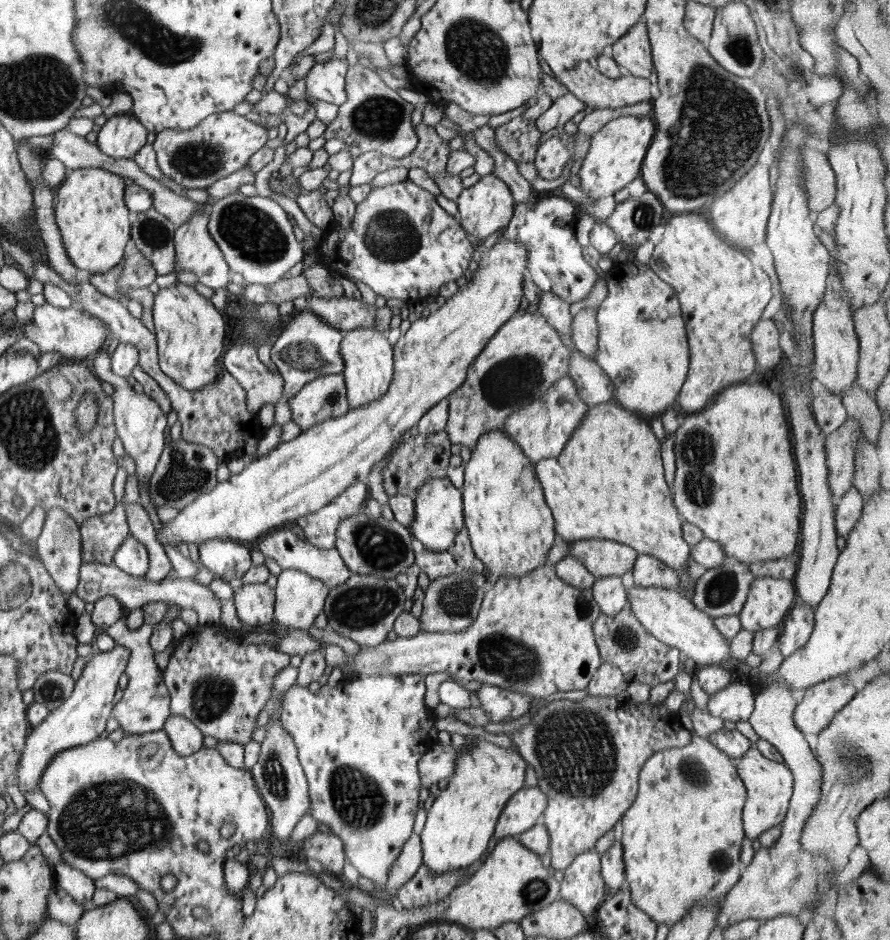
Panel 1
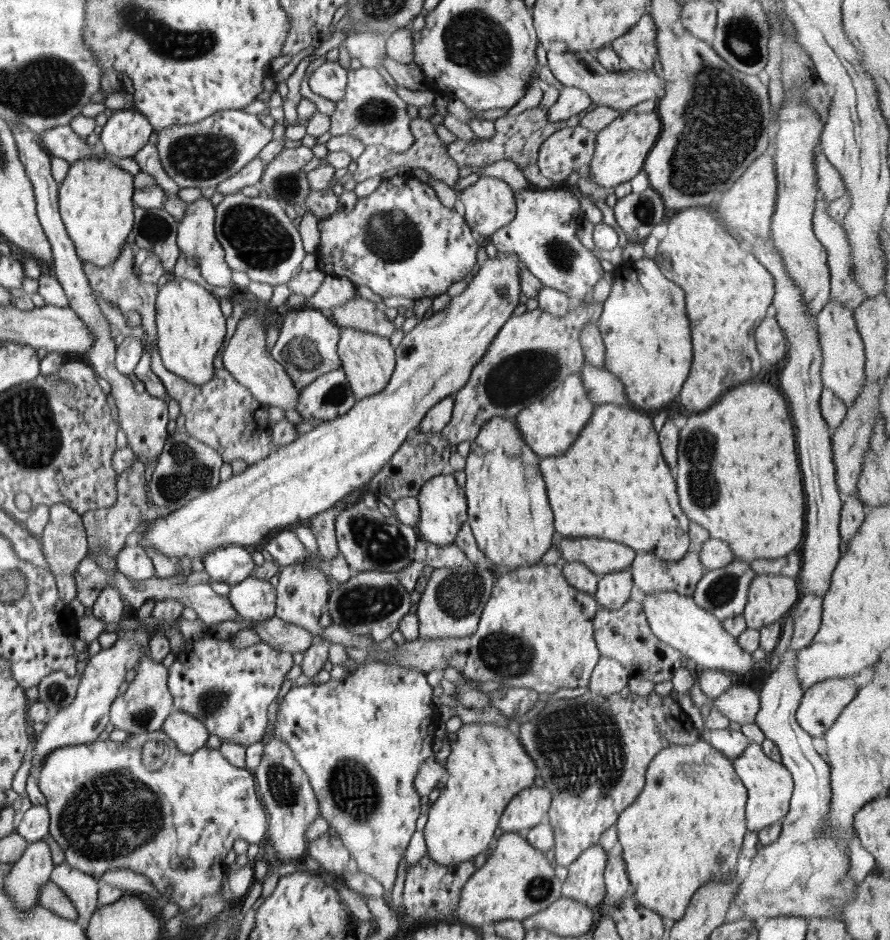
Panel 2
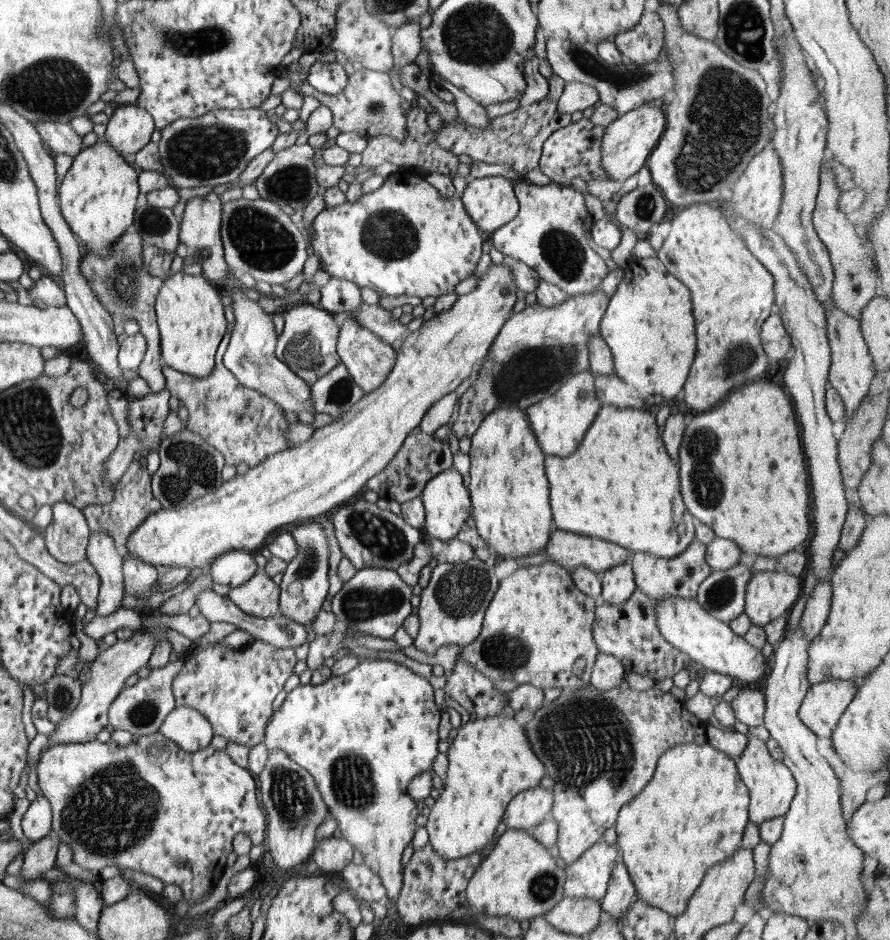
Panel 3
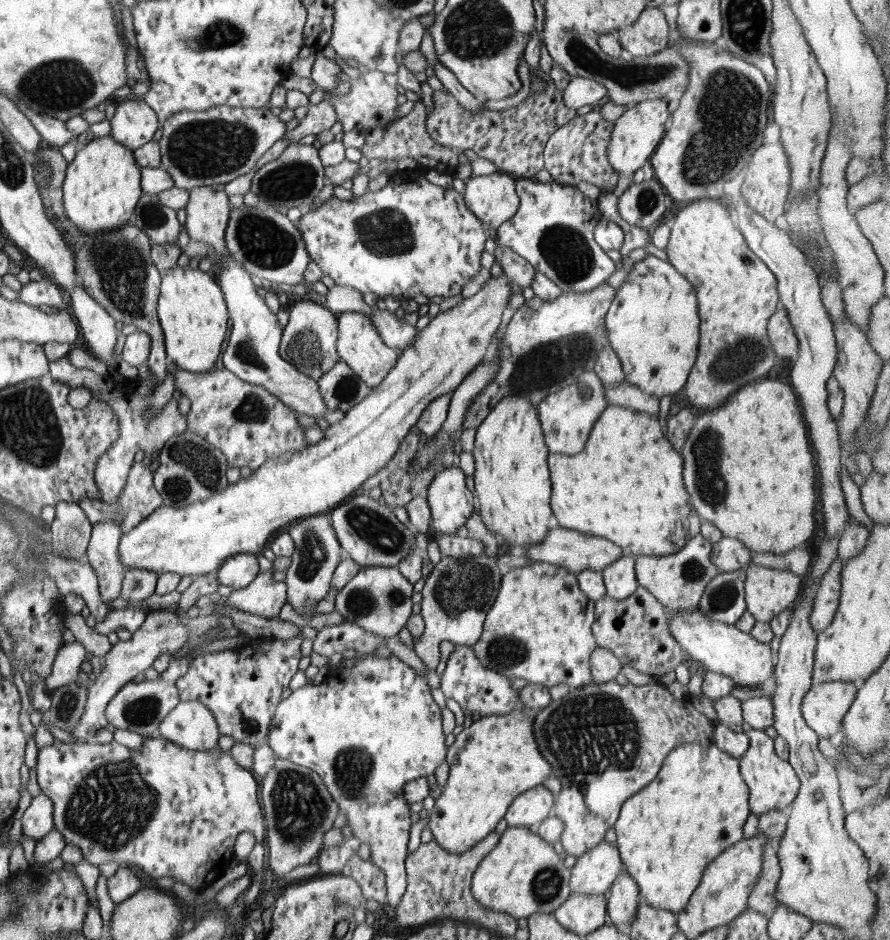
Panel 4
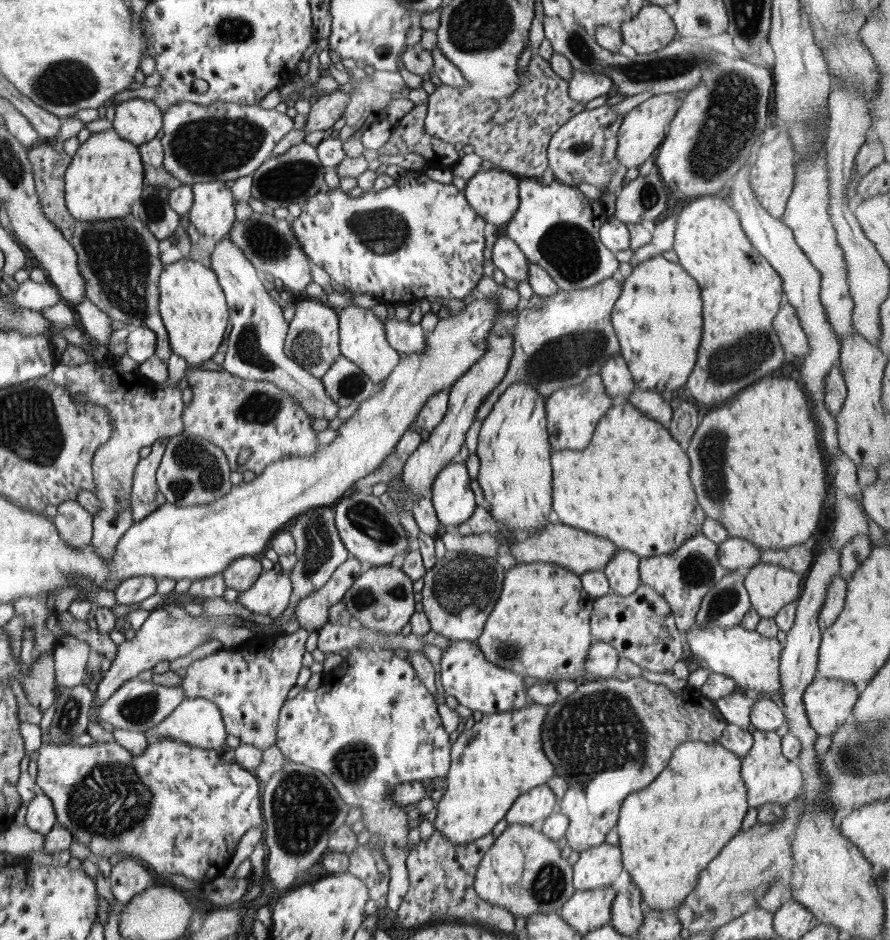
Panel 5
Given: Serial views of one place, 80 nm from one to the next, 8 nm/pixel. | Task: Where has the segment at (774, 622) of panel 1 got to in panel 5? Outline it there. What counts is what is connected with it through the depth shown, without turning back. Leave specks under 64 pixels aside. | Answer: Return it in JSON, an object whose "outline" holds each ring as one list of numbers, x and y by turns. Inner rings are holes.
{"outline":[[759,562,745,575,750,606,761,619,775,618,782,608,799,598,802,578,786,567]]}

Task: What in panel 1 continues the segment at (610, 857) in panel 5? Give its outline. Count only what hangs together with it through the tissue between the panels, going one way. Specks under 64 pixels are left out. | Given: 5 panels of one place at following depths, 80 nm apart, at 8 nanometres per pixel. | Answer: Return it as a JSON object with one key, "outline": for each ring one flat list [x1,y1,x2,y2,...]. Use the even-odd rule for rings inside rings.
{"outline":[[595,849,583,852,565,868,560,883,560,898,578,907,585,917,597,912,609,894,600,869,601,854]]}

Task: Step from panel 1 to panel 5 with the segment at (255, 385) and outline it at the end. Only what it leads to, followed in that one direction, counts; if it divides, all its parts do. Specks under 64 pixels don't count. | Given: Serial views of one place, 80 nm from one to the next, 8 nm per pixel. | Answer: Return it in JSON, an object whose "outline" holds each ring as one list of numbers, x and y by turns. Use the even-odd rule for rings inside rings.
{"outline":[[230,234,222,240,215,243,215,249,209,258,208,265,216,274,223,291,229,310,229,320,232,324,232,330,228,336,227,351,222,368,226,372,233,374,247,381,270,381,280,389,289,392,294,397,296,404,302,406,302,410,313,418,325,418,330,421,338,416,340,408,334,404,334,399,326,392,321,379,314,378,307,370,297,362,290,360,285,353,286,335,289,329,289,321,283,315,283,303,277,298,271,287,266,287,263,282,263,276,256,272,252,262,244,256,242,249,231,241]]}

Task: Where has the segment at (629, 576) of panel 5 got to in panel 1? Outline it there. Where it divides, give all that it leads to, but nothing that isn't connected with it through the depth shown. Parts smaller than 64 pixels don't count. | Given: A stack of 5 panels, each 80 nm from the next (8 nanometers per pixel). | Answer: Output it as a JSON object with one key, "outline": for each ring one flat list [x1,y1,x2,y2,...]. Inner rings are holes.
{"outline":[[621,576,597,579,593,584,592,591,601,613,606,616,614,616,614,614,621,612,629,600]]}

